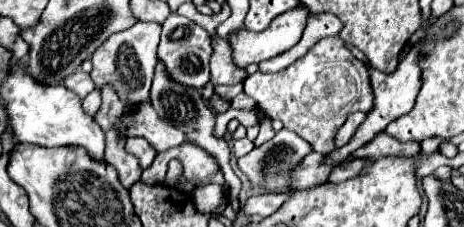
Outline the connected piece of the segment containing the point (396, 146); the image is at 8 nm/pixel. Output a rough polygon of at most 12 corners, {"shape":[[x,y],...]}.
{"shape":[[381,132],[349,160],[415,156],[419,142],[397,142]]}

